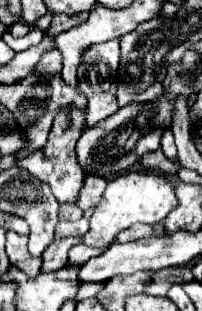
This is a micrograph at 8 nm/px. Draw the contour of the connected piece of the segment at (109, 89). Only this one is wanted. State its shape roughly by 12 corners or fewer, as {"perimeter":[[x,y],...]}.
{"perimeter":[[118,39],[94,45],[78,67],[90,127],[118,111]]}

